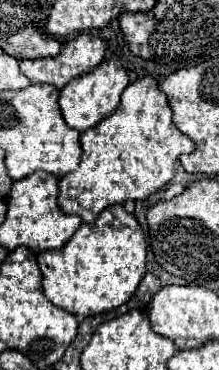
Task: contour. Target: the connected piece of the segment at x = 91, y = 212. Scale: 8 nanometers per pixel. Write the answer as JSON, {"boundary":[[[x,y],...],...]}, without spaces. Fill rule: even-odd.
{"boundary":[[[144,76],[128,84],[128,88],[122,92],[122,100],[116,112],[80,136],[80,164],[74,172],[62,176],[58,184],[58,206],[64,214],[76,214],[82,218],[82,222],[92,224],[96,222],[98,214],[108,206],[124,204],[126,200],[144,200],[172,180],[172,176],[176,174],[178,156],[190,154],[194,150],[194,142],[174,126],[170,104],[166,104],[166,96],[156,88],[156,84],[158,82],[152,76]]]}

